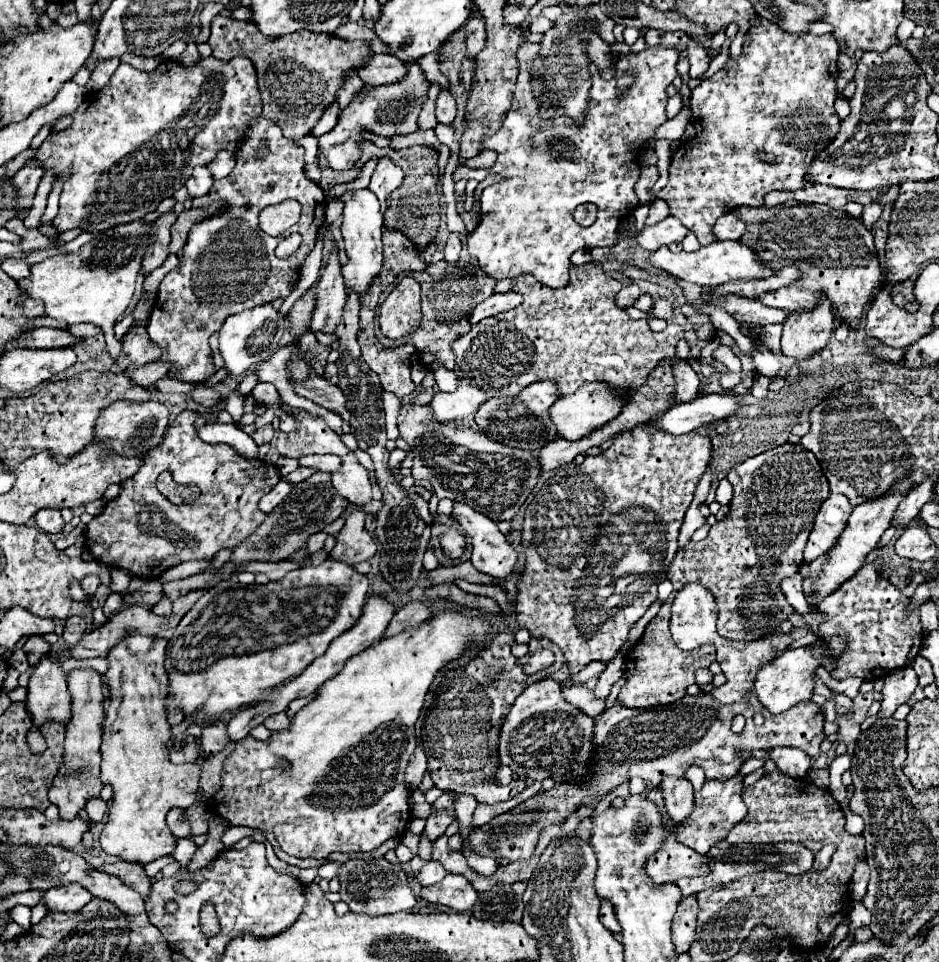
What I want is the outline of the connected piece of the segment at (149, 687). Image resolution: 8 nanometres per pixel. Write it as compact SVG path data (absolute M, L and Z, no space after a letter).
M126 633L110 649L110 667L104 675L110 697L102 721L102 783L110 785L114 795L100 847L110 855L144 865L174 851L176 839L166 825L166 813L174 805L192 805L200 779L198 763L172 765L168 759L164 653L166 639Z

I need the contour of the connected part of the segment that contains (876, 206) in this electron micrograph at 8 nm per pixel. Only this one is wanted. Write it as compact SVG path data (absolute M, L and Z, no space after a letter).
M870 203L870 205L864 205L864 213L862 213L862 219L864 219L864 225L870 229L872 223L880 217L880 203Z

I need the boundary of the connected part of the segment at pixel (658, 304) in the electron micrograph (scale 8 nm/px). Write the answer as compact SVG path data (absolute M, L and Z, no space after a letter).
M658 297L652 307L648 309L648 317L656 317L656 319L672 319L674 315L674 305L668 297Z

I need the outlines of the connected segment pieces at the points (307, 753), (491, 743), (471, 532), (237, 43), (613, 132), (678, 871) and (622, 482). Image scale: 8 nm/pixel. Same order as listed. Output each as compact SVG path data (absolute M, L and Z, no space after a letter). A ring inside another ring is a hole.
M442 611L440 615L420 623L418 627L408 627L406 631L398 633L398 635L392 635L392 637L384 637L380 641L376 641L372 647L364 649L362 653L350 657L344 665L344 669L328 679L316 693L316 699L308 703L308 707L304 707L298 717L292 719L292 725L286 729L286 731L274 731L272 737L268 741L256 741L252 737L244 737L236 749L232 751L232 755L228 757L228 761L224 763L224 771L222 771L222 789L214 795L212 803L214 803L214 811L220 813L222 817L226 817L232 825L246 825L246 827L252 827L252 829L260 829L260 831L266 831L266 833L274 833L278 845L282 847L282 851L286 851L288 855L294 855L294 857L314 857L314 859L326 859L330 853L334 851L340 851L340 853L366 853L366 851L374 851L376 847L380 847L386 839L390 837L400 837L412 815L410 815L410 805L408 805L408 797L410 797L410 789L406 787L406 781L404 781L404 771L406 771L406 765L418 745L418 737L416 737L416 729L414 729L414 723L416 719L420 717L420 711L424 707L424 695L426 691L430 689L436 673L456 661L458 657L462 657L462 653L466 653L472 645L478 645L482 647L484 641L488 639L488 633L492 629L492 623L484 617L466 617L462 615L460 611ZM282 759L288 759L290 765L292 765L292 771L286 773L280 765Z
M502 631L492 637L486 651L482 651L470 665L448 671L440 687L434 691L434 701L430 709L426 711L426 719L422 725L422 747L428 757L428 775L432 777L434 785L444 791L456 791L456 793L468 793L474 795L480 803L498 803L506 801L514 795L518 795L526 783L522 779L512 781L510 785L496 785L494 775L498 769L498 731L502 727L502 719L506 717L506 711L510 709L510 703L520 695L522 687L526 687L532 681L540 681L550 675L548 669L526 675L524 665L528 661L528 655L524 659L518 659L512 655L512 633Z
M460 501L454 503L452 517L462 525L464 533L470 537L472 565L486 575L506 577L516 563L516 551L506 541L496 523Z
M216 15L208 39L212 57L228 61L236 55L254 61L260 75L260 93L266 119L278 123L286 139L302 139L308 135L322 113L336 101L338 87L344 85L348 73L356 71L374 57L366 41L344 41L336 35L318 35L312 31L290 33L280 39L266 39L250 21Z
M522 43L518 49L518 63L520 63L520 73L518 73L518 83L512 99L512 107L504 119L502 129L498 129L496 135L490 135L482 139L484 149L492 149L498 153L498 159L492 167L488 169L470 169L470 167L456 167L452 179L476 179L482 181L490 173L500 173L506 177L502 183L494 183L486 187L480 195L480 225L468 233L466 245L472 257L478 259L480 267L488 271L494 279L506 279L506 277L518 277L522 273L534 275L542 285L548 285L552 289L560 289L568 285L568 271L570 271L570 255L578 247L610 247L616 243L616 225L632 215L632 211L638 207L638 197L634 191L634 185L640 177L640 163L638 163L638 153L642 153L646 141L654 137L656 129L668 119L666 117L666 87L674 81L676 73L676 61L680 53L674 47L650 47L640 53L630 53L630 55L620 55L618 59L612 61L612 77L604 79L602 71L594 65L588 63L588 73L590 73L590 93L588 93L588 107L586 107L586 117L582 121L582 127L576 123L574 117L570 115L558 115L550 119L540 117L540 101L532 93L532 63L534 59L540 57L540 43ZM622 75L632 75L634 83L620 93L616 87L616 81ZM518 183L524 187L530 187L530 201L534 201L534 211L530 211L530 203L526 203L526 191L518 191ZM580 203L594 203L598 207L598 217L594 225L588 229L576 229L574 221L574 209Z
M670 837L652 857L646 859L646 873L656 885L664 885L680 877L704 875L708 873L708 865L706 857L682 845L680 841L676 841L676 837Z
M624 431L614 437L610 449L596 457L586 457L584 463L572 471L542 477L530 493L524 511L520 545L524 547L526 567L518 577L516 599L512 603L518 627L528 629L532 637L546 637L558 645L570 667L586 667L590 661L608 663L626 641L630 627L658 597L658 583L666 579L664 567L674 561L678 551L680 525L668 523L682 523L708 461L710 439L696 433L674 437L662 431ZM634 523L664 523L666 529L650 529L650 541L644 541L648 545L626 545L626 525ZM608 543L638 547L644 555L648 553L650 559L638 561L640 567L634 567L630 559L626 561L622 557L616 561L614 557L604 557Z

